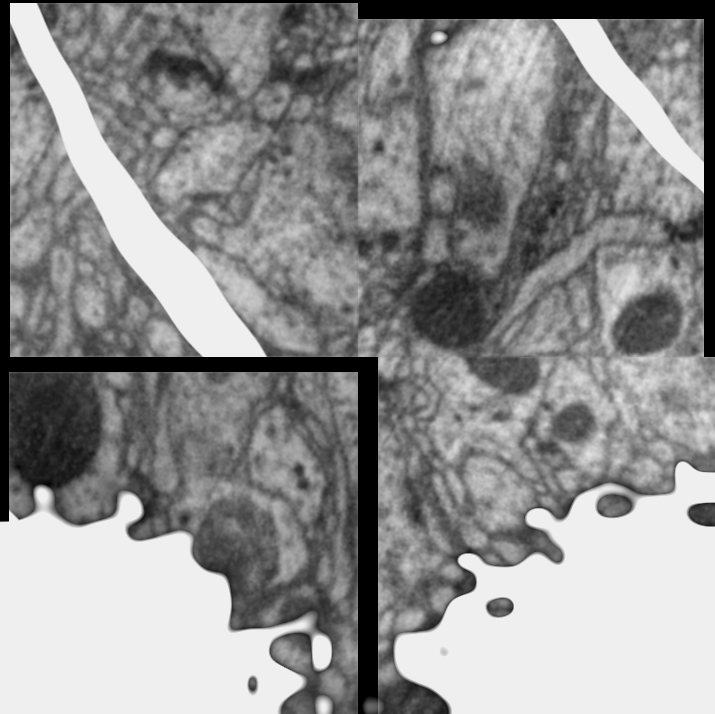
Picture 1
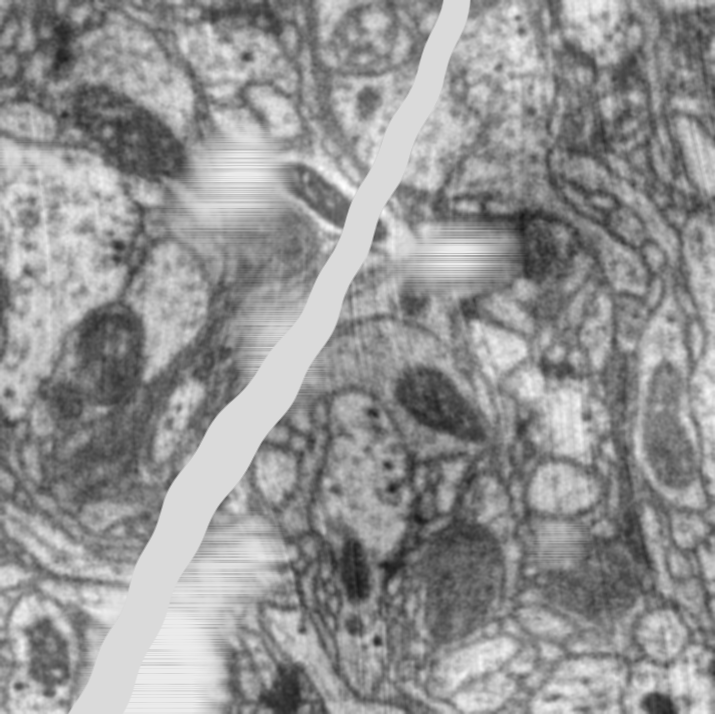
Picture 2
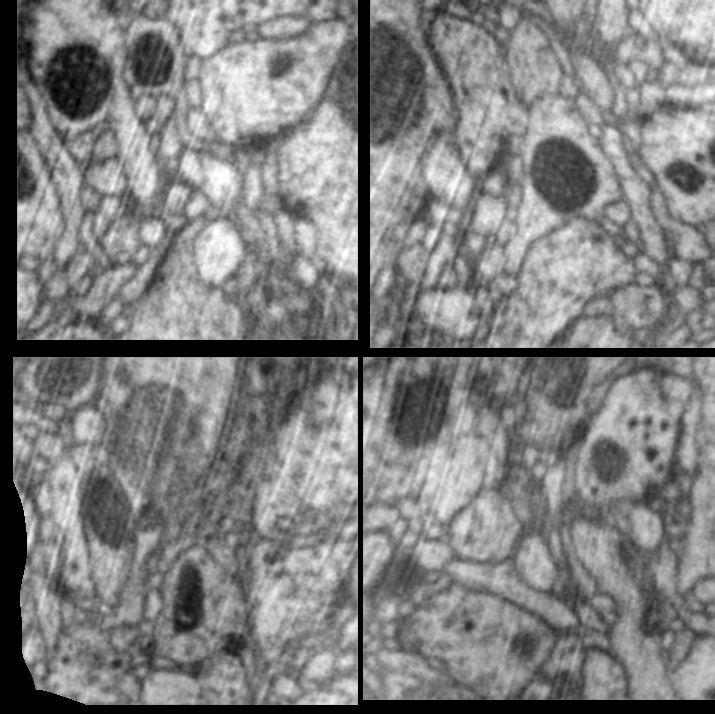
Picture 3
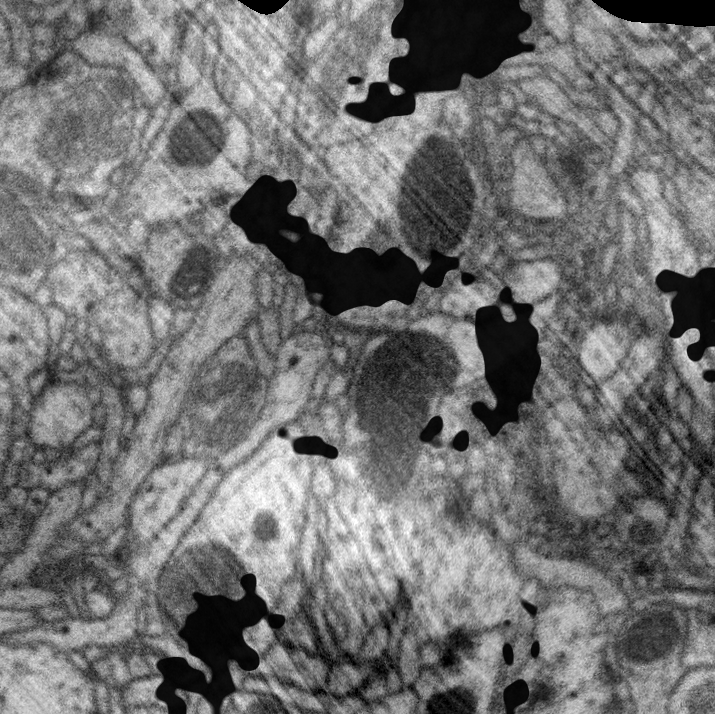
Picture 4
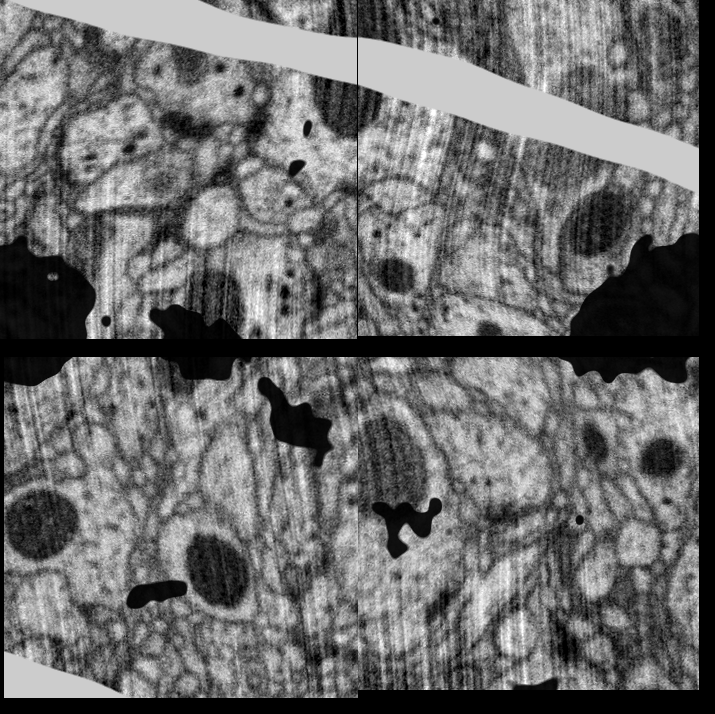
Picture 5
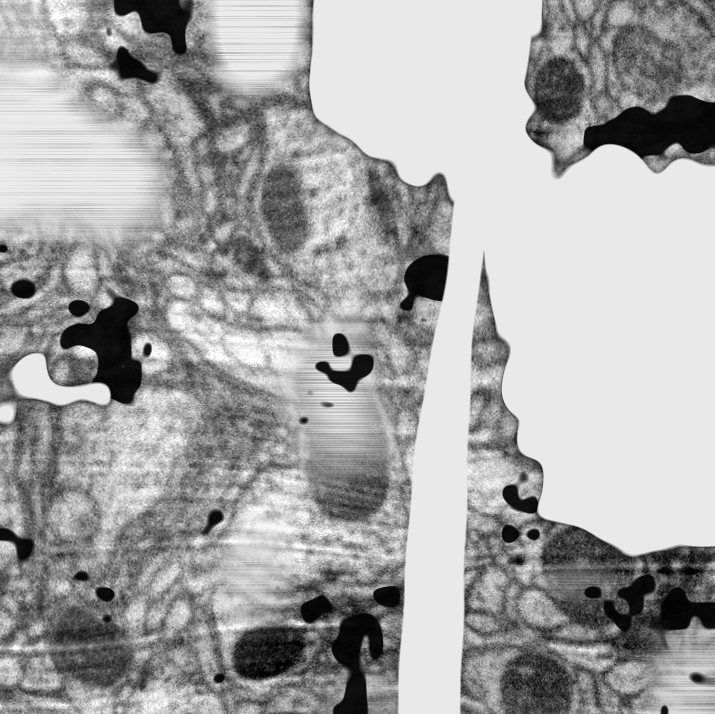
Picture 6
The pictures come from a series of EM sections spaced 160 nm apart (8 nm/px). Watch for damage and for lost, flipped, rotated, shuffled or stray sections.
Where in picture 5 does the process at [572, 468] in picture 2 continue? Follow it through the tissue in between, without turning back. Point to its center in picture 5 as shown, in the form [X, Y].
[211, 218]

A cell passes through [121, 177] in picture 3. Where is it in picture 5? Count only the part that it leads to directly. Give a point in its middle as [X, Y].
[637, 543]

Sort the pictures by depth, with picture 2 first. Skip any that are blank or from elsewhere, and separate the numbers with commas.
2, 4, 6, 1, 5, 3

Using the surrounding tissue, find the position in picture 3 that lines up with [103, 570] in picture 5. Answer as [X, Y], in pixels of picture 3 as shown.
[681, 192]

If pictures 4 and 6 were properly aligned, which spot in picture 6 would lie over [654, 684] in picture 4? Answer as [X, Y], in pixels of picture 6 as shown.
[94, 701]

